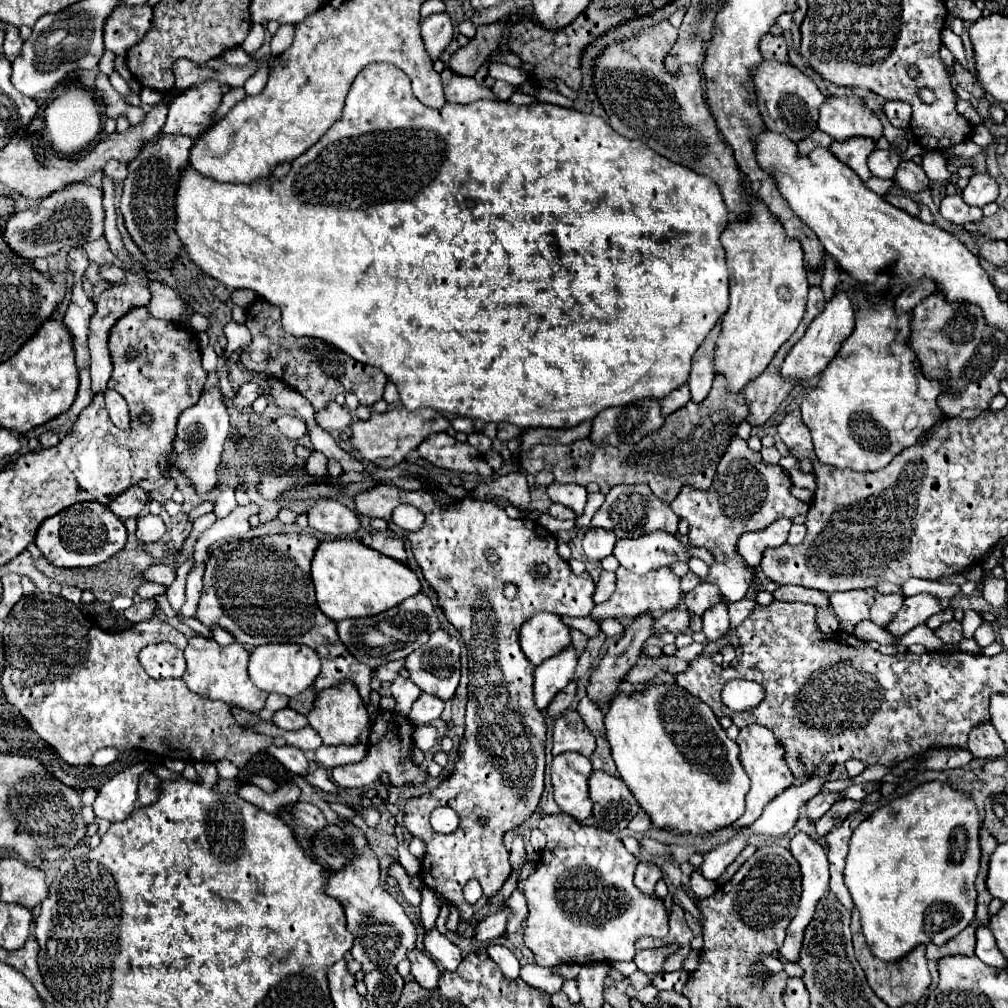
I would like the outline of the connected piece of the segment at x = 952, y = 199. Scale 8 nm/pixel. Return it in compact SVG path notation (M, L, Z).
M953 194L953 196L945 196L941 200L941 208L939 208L941 216L951 220L951 222L957 222L957 224L965 224L965 222L975 222L983 216L981 208L971 208L969 204L965 204L963 196L959 194Z

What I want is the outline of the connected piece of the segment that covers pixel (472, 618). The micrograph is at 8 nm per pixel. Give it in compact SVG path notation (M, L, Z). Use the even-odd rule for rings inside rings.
M381 484L373 486L365 492L361 492L355 498L355 508L359 514L369 518L385 518L389 522L391 530L399 530L391 522L391 512L399 504L411 504L417 510L425 514L425 522L419 528L419 532L403 532L407 540L413 544L413 556L427 578L427 582L433 586L433 590L439 596L439 606L443 608L447 620L461 632L467 652L469 652L469 702L467 702L467 716L465 716L465 732L457 750L457 762L455 770L449 778L445 778L437 790L427 792L419 798L409 798L405 802L405 828L411 836L421 838L427 844L427 852L421 864L419 876L423 878L425 886L433 892L441 894L447 902L457 904L461 910L461 920L471 920L471 916L483 908L489 898L493 898L505 884L505 880L511 874L509 864L509 852L505 852L503 836L507 830L523 824L533 810L539 804L541 792L543 792L543 772L545 772L545 740L547 740L547 726L543 714L537 710L533 700L533 666L525 658L519 646L519 628L523 622L527 622L535 612L551 612L557 616L589 616L593 610L593 592L595 582L589 576L589 572L577 576L571 572L569 564L557 554L557 540L555 536L543 528L535 520L511 520L503 508L495 506L493 502L465 498L459 504L441 510L433 502L433 494L429 490L419 492L405 492L393 484ZM487 550L495 550L499 556L497 564L491 564L485 556ZM535 564L547 564L549 576L547 578L533 578L533 566ZM505 582L515 582L519 586L519 592L513 600L507 600L503 596ZM437 806L449 806L459 816L459 826L451 834L435 834L435 830L429 824L429 816ZM487 818L489 822L481 826L477 820ZM471 880L479 880L483 888L481 900L471 906L463 898L463 886Z

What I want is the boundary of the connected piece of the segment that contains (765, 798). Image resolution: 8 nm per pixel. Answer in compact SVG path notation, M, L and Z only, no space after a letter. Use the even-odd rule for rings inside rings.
M757 724L745 726L737 736L737 744L741 748L739 760L741 760L747 776L751 778L751 790L747 794L747 810L739 818L739 826L749 826L761 816L763 808L775 796L779 796L779 792L787 790L787 786L791 786L795 782L795 778L793 778L793 774L791 774L791 770L789 770L789 766L785 762L785 748L775 740L775 734L769 728L757 726Z

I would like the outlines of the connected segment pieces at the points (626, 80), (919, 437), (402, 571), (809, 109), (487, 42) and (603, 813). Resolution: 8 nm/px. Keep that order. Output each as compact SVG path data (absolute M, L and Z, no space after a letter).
M663 20L633 38L609 46L597 62L595 92L615 132L631 140L641 140L657 154L697 174L713 178L721 188L733 220L743 220L749 206L745 190L741 188L741 172L731 146L725 142L721 132L717 138L715 118L703 100L699 70L693 66L693 70L681 70L673 76L665 68L665 56L673 48L675 40L677 28L673 28L669 20Z
M881 272L875 284L861 286L857 290L859 308L855 314L855 330L843 342L839 356L821 374L817 388L813 388L801 402L803 422L811 430L819 462L835 468L851 468L857 472L873 472L885 468L899 452L917 442L923 442L935 422L945 418L945 414L937 406L937 398L947 392L947 388L939 384L939 380L923 376L915 350L909 346L913 312L895 312L893 300L887 298L889 284L891 276L887 276L887 272Z
M335 538L321 542L313 556L311 578L321 612L335 622L379 614L421 592L417 572L409 568L409 564L391 560L355 538Z
M763 60L763 64L759 64L759 68L753 72L753 82L757 92L757 106L767 128L787 134L793 142L803 140L817 128L819 106L825 96L819 92L817 84L799 68L777 60Z
M501 24L479 26L477 36L451 56L447 68L459 76L473 76L477 68L483 64L483 60L499 46L499 40L501 40Z
M593 770L589 778L589 794L593 800L593 818L599 826L619 832L627 828L631 818L639 812L639 802L631 796L631 790L621 778L609 776L607 772Z

